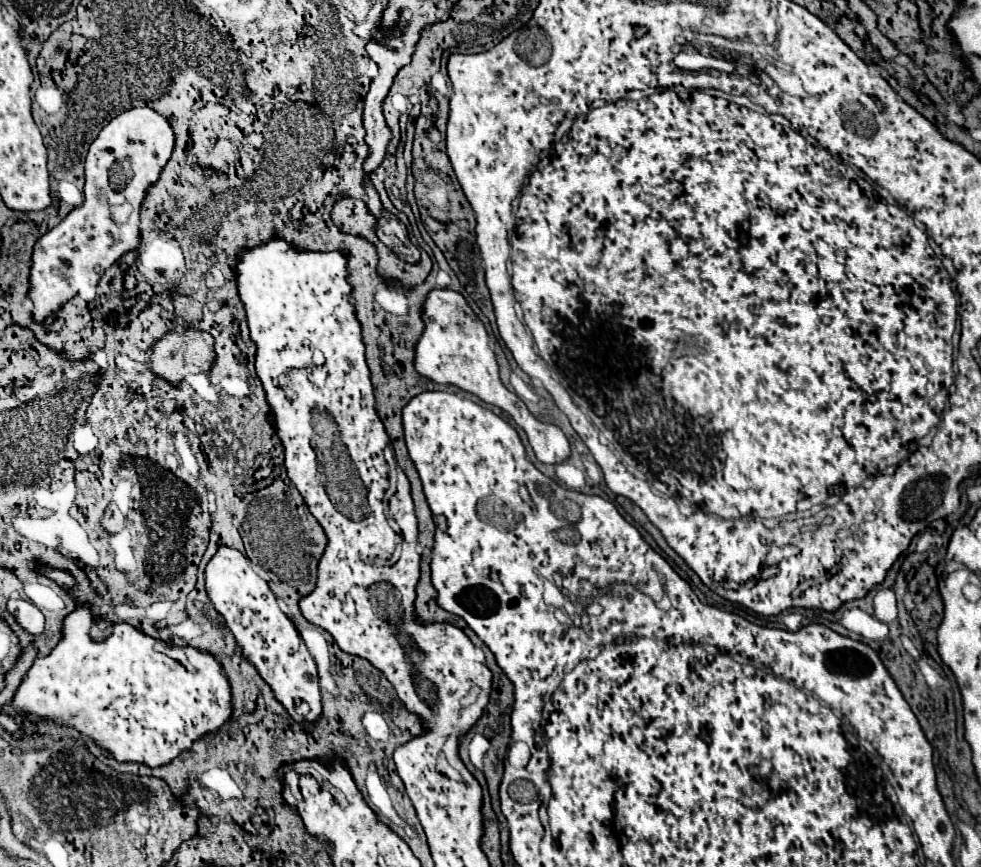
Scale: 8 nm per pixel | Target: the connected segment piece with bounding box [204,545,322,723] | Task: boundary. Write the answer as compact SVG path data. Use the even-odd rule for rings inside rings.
M218 545L216 555L208 561L206 569L204 569L204 579L206 579L206 593L210 603L214 605L214 609L218 611L218 615L224 617L226 627L230 629L230 633L236 639L236 645L242 651L242 657L248 659L256 671L260 673L262 681L272 689L274 697L284 705L284 709L290 713L290 717L296 723L304 723L304 721L318 721L322 715L322 695L320 695L320 685L318 685L318 669L314 663L314 657L310 655L306 643L300 639L294 623L280 611L276 597L272 595L272 591L268 589L268 583L254 571L252 563L234 547L228 545ZM306 703L310 707L308 715L300 715L296 711L296 705Z

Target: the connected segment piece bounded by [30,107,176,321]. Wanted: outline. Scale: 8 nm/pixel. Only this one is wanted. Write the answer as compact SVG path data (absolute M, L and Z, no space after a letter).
M136 107L114 117L90 143L86 155L86 187L84 187L86 201L82 203L82 207L72 209L62 223L58 223L54 229L42 235L34 245L34 255L32 255L34 265L30 269L30 301L34 305L32 313L36 321L44 321L48 315L58 311L64 301L68 301L72 295L78 293L80 285L96 285L102 273L112 263L116 263L124 253L138 247L140 203L144 199L148 185L156 183L160 171L168 163L174 139L176 139L174 129L166 117L162 117L150 107Z

